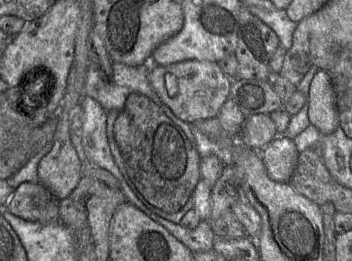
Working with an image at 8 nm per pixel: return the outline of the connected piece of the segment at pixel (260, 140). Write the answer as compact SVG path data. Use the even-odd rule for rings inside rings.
M257 114L246 117L240 131L240 141L247 147L261 151L278 132L269 114Z

